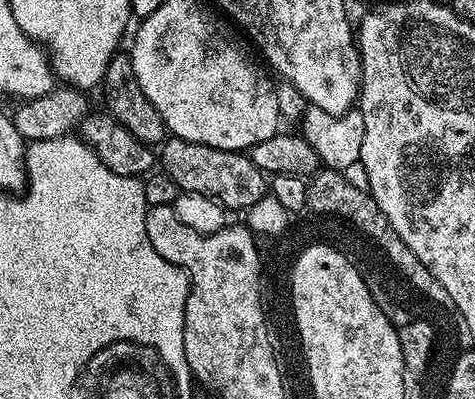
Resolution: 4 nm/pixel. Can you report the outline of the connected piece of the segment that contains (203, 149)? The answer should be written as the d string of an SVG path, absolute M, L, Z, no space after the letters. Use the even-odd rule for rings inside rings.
M171 135L162 142L163 157L161 153L161 169L167 174L167 177L173 182L176 190L183 189L188 195L194 195L197 191L217 191L217 195L225 197L227 201L231 201L231 189L235 187L235 195L243 197L243 199L253 199L259 190L259 181L257 175L253 173L253 167L250 156L243 161L239 161L239 167L235 167L235 179L233 179L233 171L231 171L231 154L234 150L218 149L217 147L209 147L201 143L193 143L186 141L180 137ZM235 181L235 185L231 183Z

